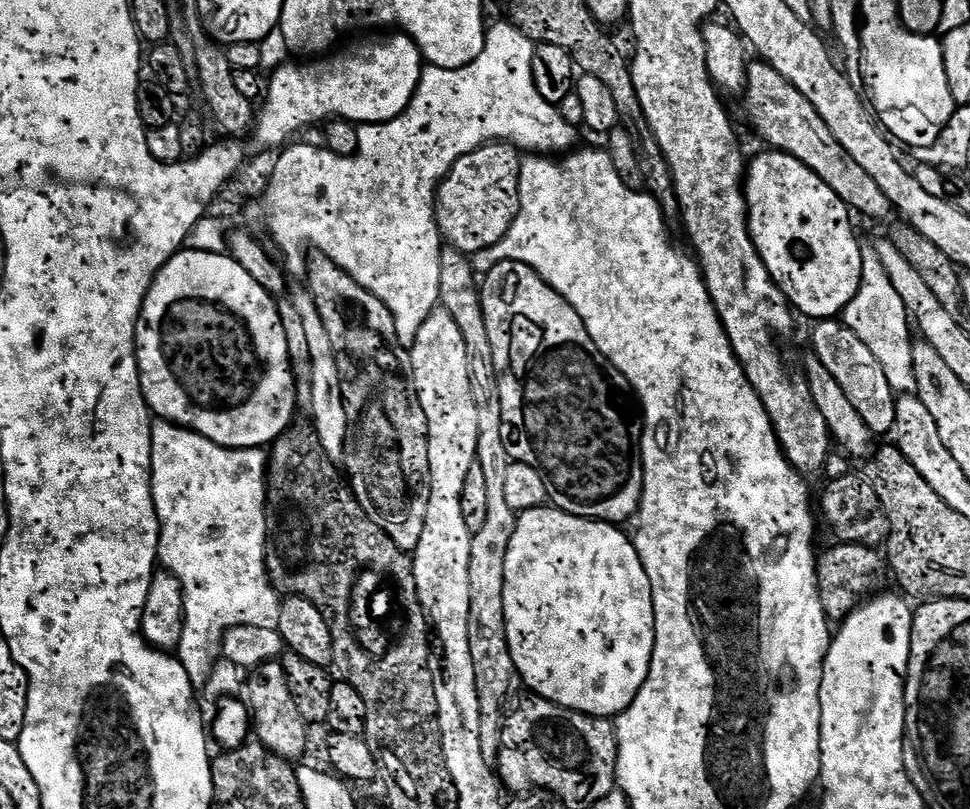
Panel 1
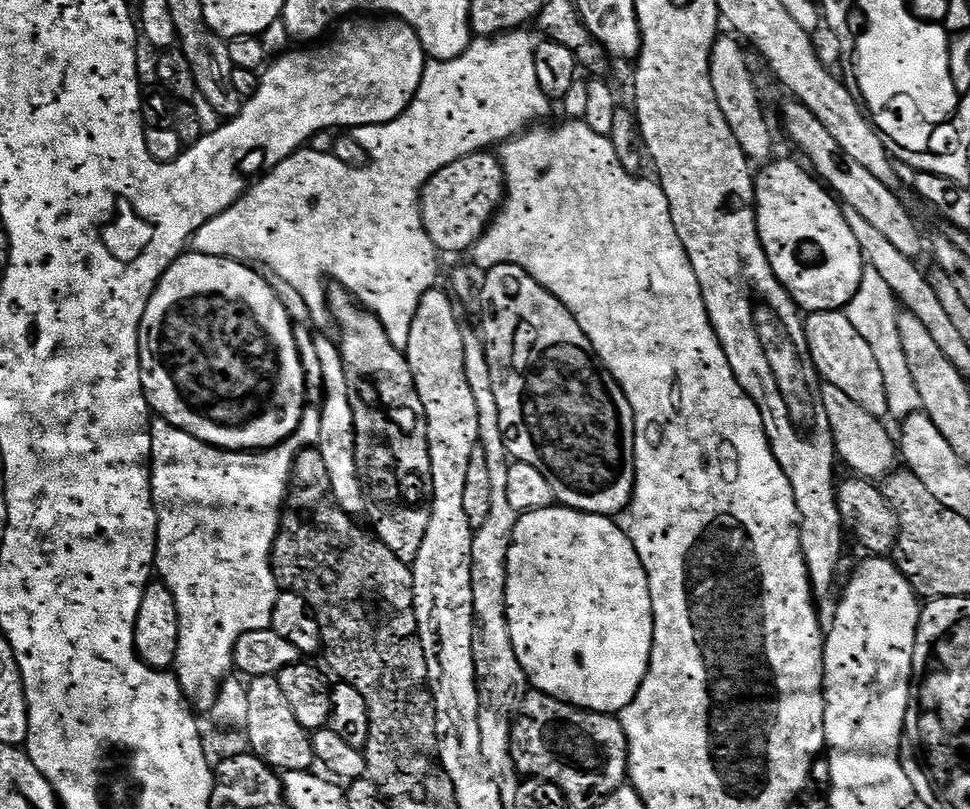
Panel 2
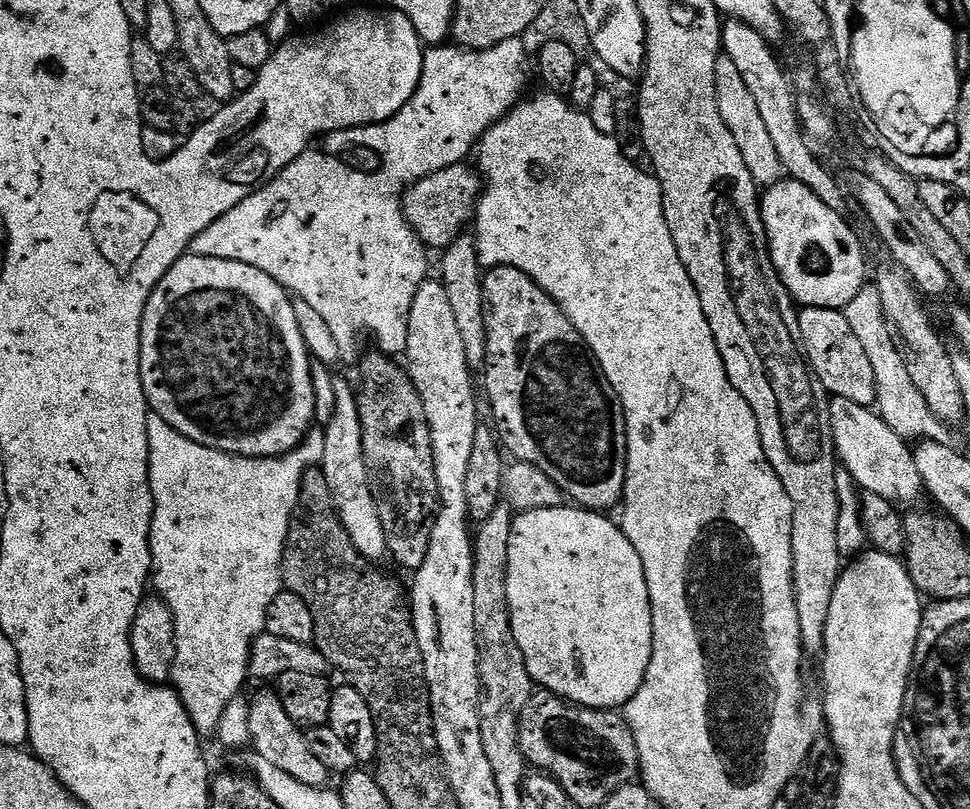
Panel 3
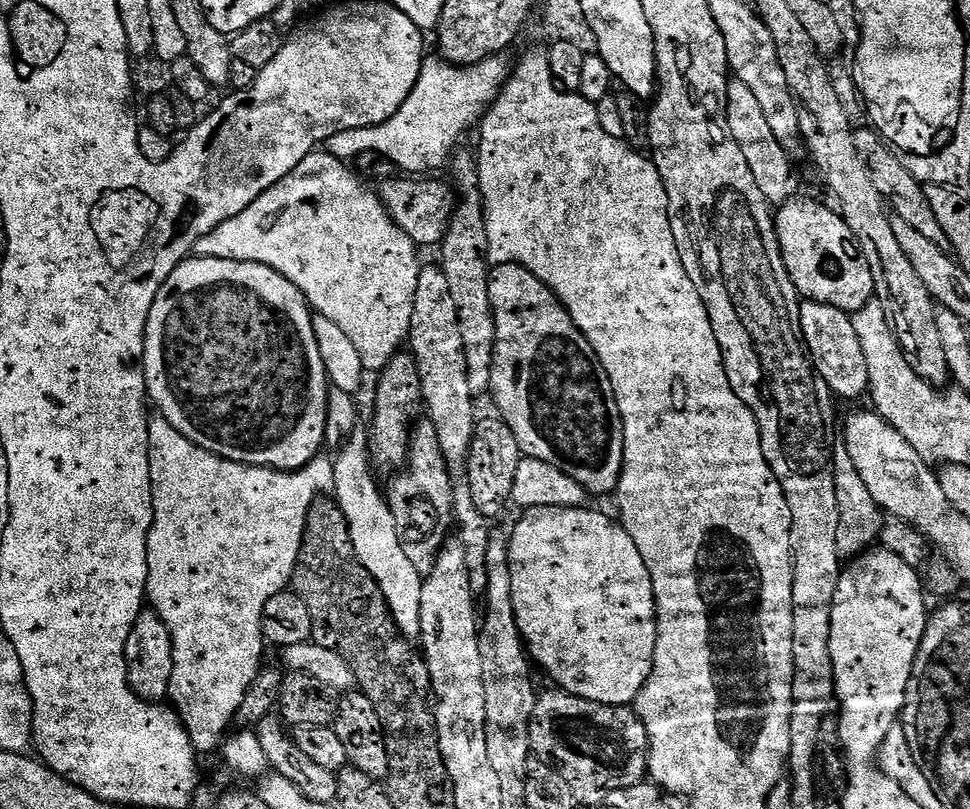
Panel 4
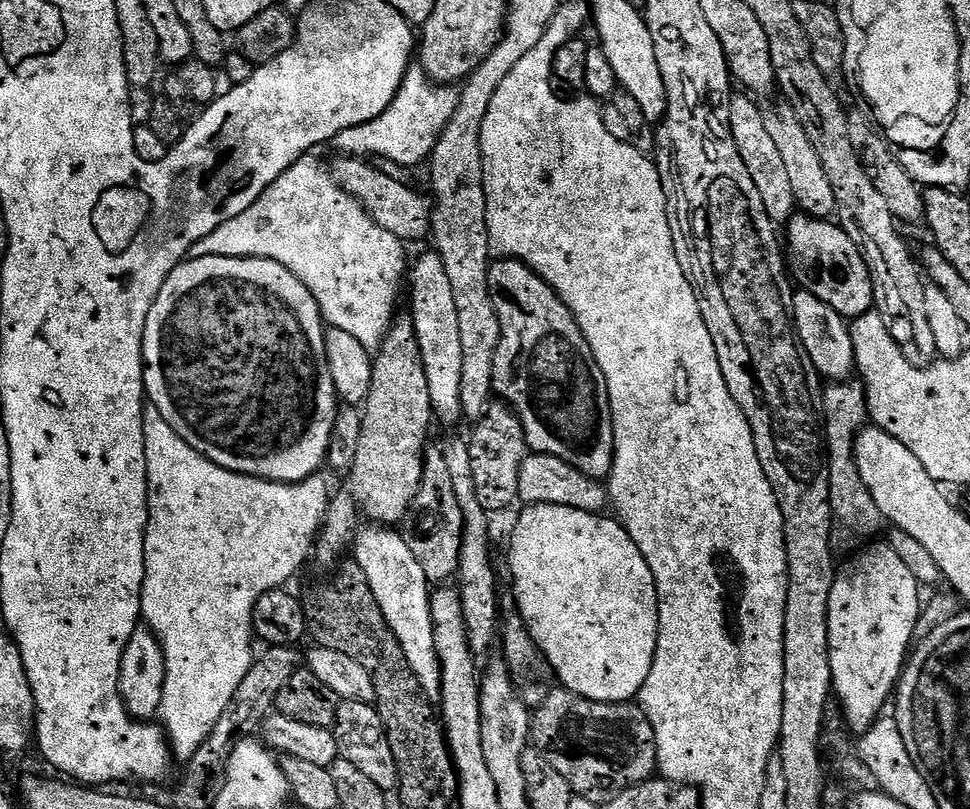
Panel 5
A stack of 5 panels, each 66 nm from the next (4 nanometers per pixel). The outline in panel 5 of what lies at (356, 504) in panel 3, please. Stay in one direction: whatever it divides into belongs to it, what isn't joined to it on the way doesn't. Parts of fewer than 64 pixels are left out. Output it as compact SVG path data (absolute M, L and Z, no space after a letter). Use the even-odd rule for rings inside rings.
M388 526L361 527L354 536L354 563L366 574L366 582L370 582L370 590L374 590L374 598L382 610L382 618L390 626L394 638L398 638L398 646L418 682L424 695L436 702L440 698L440 663L434 646L434 624L430 618L430 602L432 592L426 574L414 554L410 554L410 546L406 546L404 536L396 533Z

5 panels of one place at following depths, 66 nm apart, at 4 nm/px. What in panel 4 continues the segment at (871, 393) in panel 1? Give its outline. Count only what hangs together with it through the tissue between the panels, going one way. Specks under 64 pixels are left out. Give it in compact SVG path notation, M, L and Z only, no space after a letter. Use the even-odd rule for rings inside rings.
M804 300L800 305L800 339L808 349L808 356L816 372L824 379L833 397L856 400L868 392L866 354L862 354L862 342L854 334L852 317L834 306Z

